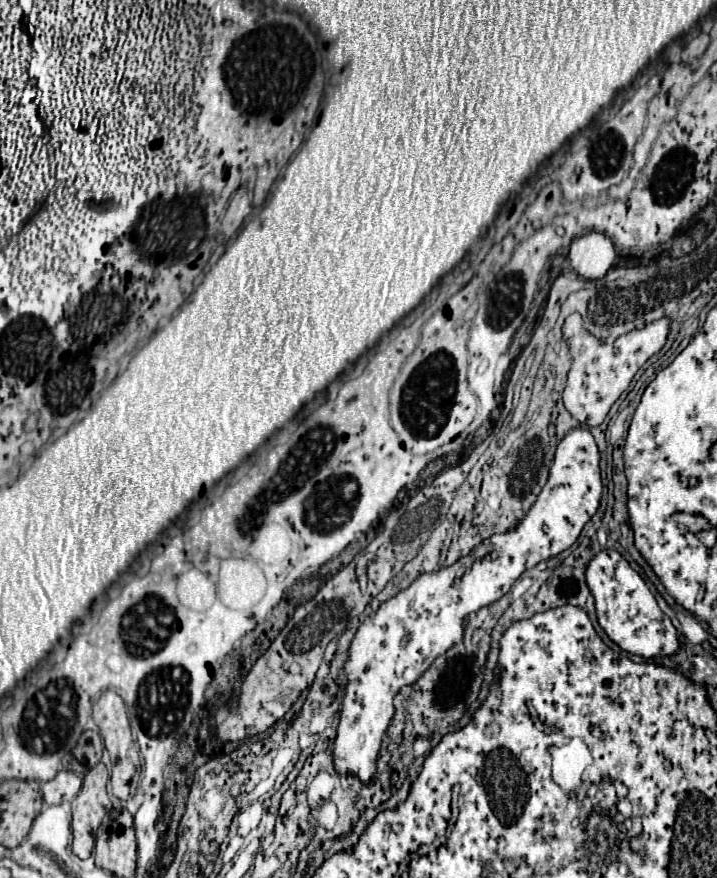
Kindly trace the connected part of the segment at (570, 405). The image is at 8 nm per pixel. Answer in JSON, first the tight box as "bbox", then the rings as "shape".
{"bbox":[563,314,671,426],"shape":[[[580,314],[570,315],[563,324],[563,338],[569,344],[573,366],[567,376],[563,404],[571,412],[571,416],[585,426],[603,424],[613,402],[621,396],[621,392],[629,388],[635,372],[665,346],[669,336],[669,322],[671,320],[655,320],[643,330],[633,330],[625,336],[619,336],[613,344],[601,344],[595,336],[585,332],[585,328],[581,326],[584,322]]]}

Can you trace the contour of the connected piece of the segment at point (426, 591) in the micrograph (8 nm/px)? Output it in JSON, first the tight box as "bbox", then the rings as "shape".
{"bbox":[333,428,602,786],"shape":[[[586,428],[573,429],[559,442],[549,480],[515,530],[491,536],[453,566],[419,576],[407,590],[387,600],[359,626],[345,664],[349,682],[333,744],[337,774],[357,776],[365,786],[373,782],[381,744],[395,716],[393,698],[399,690],[415,684],[437,656],[463,640],[463,622],[471,612],[507,594],[525,570],[567,550],[597,512],[602,492],[599,450],[594,437]]]}

